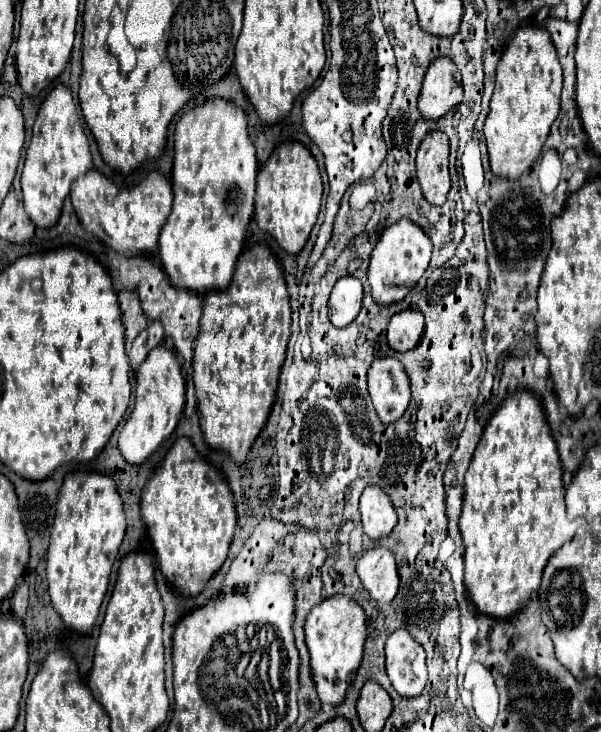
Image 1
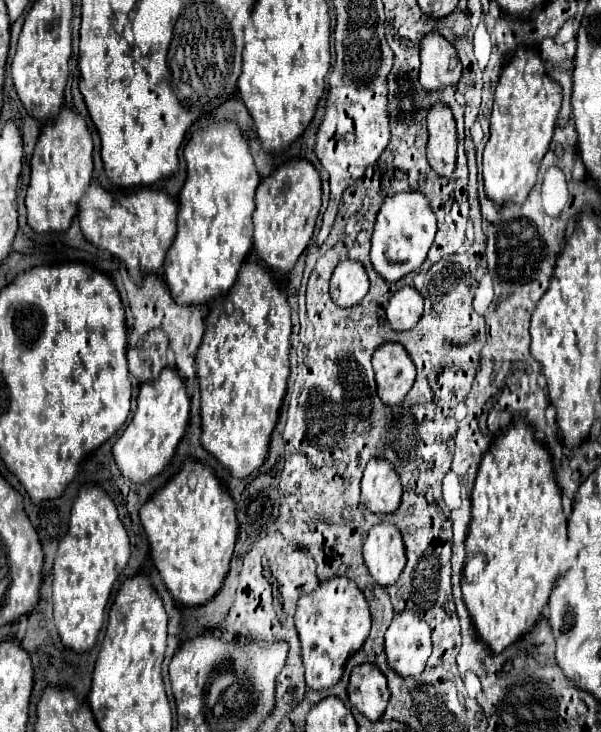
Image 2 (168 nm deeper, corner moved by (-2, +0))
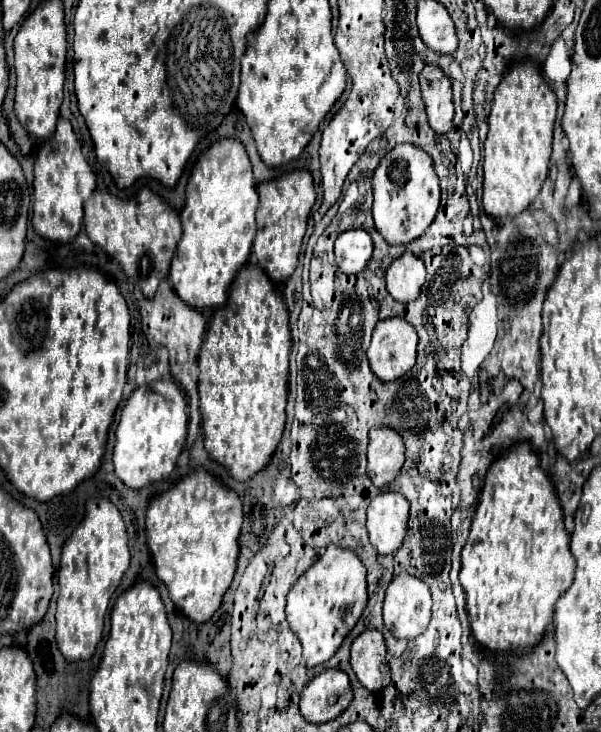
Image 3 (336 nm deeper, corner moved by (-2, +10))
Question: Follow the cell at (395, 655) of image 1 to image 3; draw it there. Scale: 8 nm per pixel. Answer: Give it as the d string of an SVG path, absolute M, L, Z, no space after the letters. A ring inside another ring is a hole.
M410 574L392 578L384 600L384 626L398 640L414 640L430 624L432 598L424 582Z

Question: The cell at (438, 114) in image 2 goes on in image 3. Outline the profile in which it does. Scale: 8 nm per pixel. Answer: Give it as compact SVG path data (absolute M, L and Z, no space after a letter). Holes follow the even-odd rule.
M424 66L420 76L422 98L428 112L428 122L436 134L448 134L452 130L454 102L452 102L452 84L448 76L434 66Z

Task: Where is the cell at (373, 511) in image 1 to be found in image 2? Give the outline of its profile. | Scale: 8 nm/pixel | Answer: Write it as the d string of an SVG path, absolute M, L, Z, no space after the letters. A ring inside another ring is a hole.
M372 458L362 478L362 502L374 514L390 514L398 508L402 496L400 476L386 458Z

